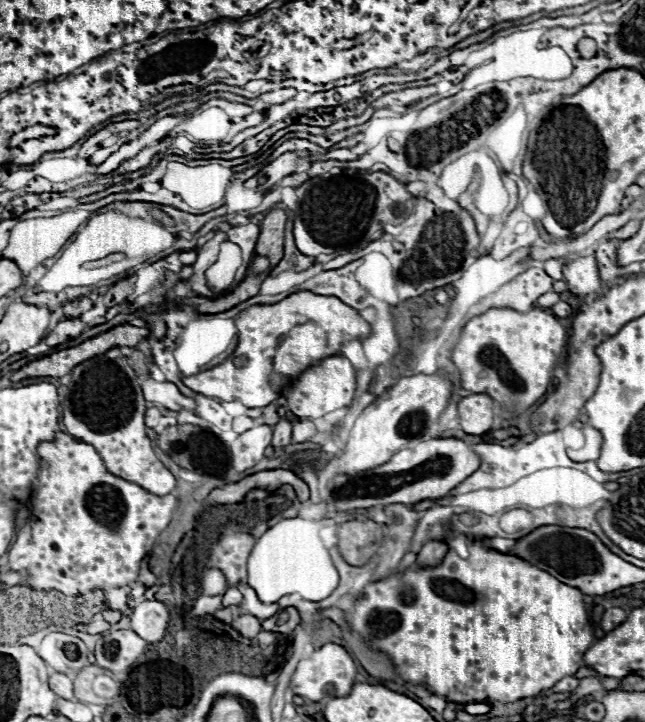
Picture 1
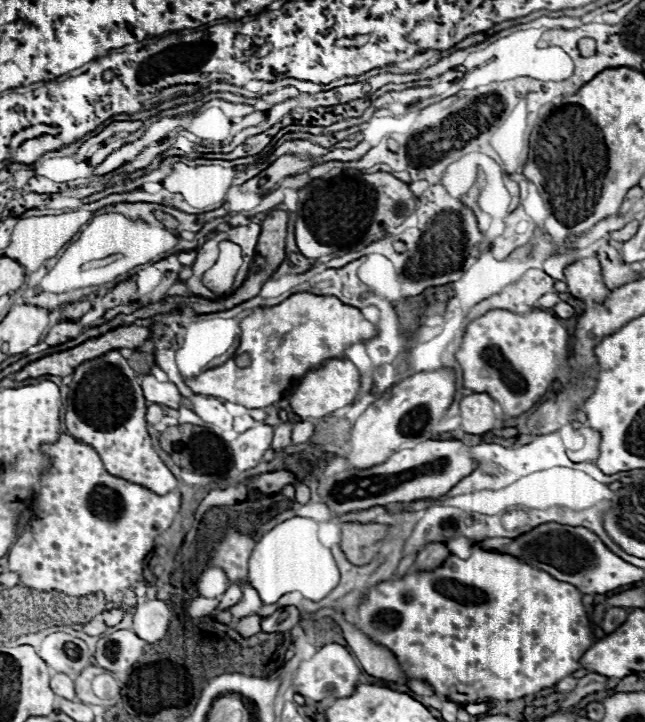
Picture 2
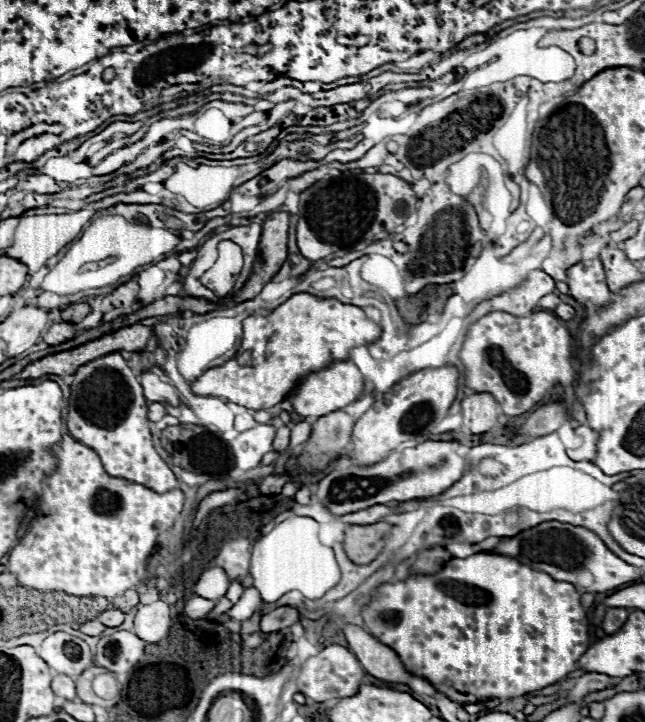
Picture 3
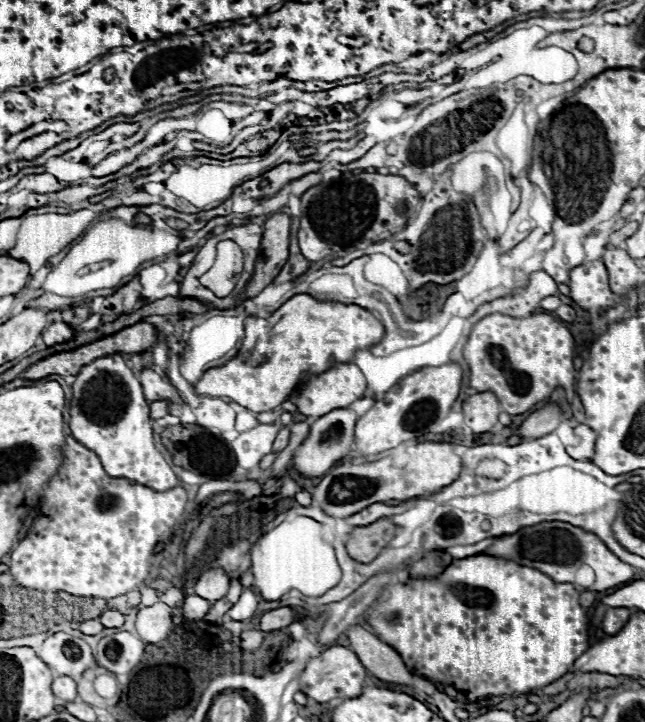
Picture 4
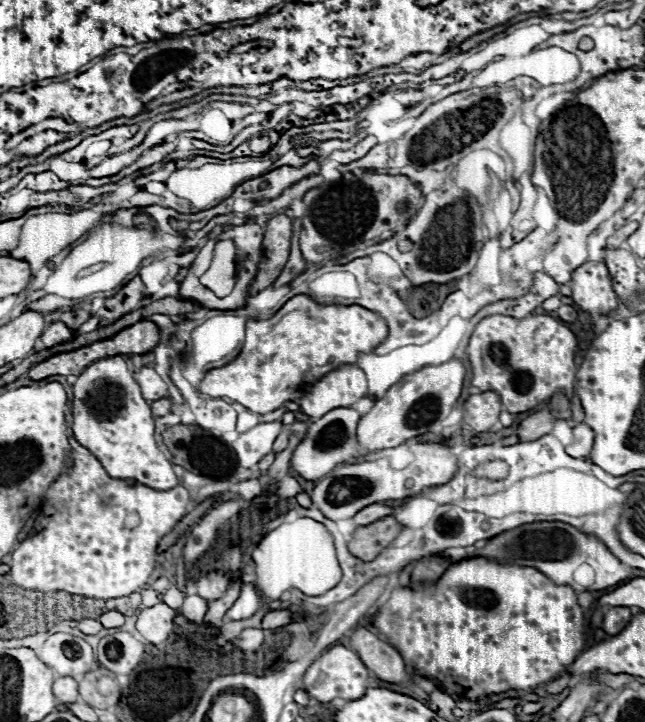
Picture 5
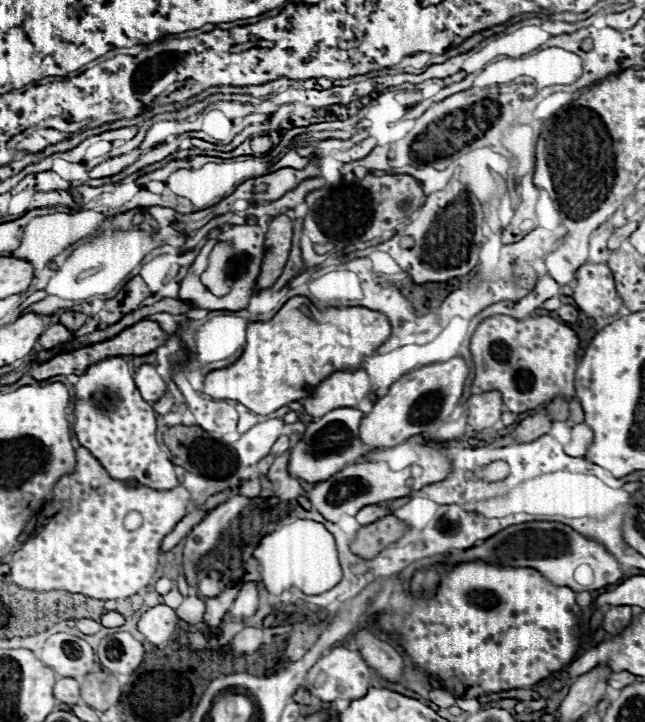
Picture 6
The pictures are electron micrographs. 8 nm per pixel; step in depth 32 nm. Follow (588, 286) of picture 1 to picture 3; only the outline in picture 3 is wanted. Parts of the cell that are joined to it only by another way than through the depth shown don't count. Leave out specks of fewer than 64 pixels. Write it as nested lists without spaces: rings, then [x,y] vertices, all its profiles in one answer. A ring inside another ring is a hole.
[[[582,260],[566,270],[570,296],[574,296],[586,308],[606,306],[612,300],[612,292],[606,286],[606,276],[600,260]]]

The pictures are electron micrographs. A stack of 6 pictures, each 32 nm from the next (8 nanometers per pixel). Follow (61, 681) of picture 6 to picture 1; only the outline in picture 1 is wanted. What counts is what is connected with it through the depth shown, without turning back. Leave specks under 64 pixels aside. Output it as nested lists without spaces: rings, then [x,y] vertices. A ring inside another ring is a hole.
[[[52,672],[50,678],[48,678],[48,684],[50,684],[50,688],[52,688],[60,698],[74,700],[74,694],[72,694],[72,680],[70,680],[66,674]]]

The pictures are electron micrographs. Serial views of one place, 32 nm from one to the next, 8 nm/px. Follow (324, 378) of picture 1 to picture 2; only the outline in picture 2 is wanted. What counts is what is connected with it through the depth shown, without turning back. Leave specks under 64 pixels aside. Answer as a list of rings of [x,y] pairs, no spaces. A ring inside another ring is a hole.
[[[328,360],[324,368],[316,368],[316,372],[308,372],[302,376],[286,394],[290,408],[300,418],[322,418],[338,408],[344,408],[354,402],[360,388],[360,374],[350,360]]]

